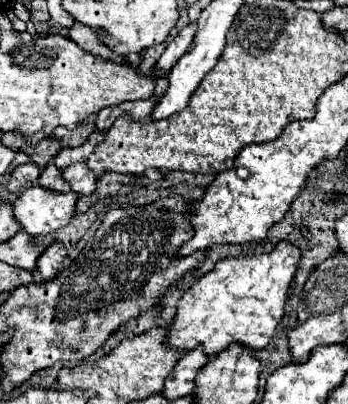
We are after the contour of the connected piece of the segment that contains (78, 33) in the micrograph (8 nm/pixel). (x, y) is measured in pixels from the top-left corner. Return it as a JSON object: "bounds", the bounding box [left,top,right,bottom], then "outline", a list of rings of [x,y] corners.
{"bounds":[66,23,126,61],"outline":[[[74,23],[70,29],[68,29],[68,35],[66,35],[70,41],[78,43],[78,47],[82,47],[84,51],[88,53],[94,53],[94,55],[102,55],[106,59],[116,59],[116,61],[126,61],[126,57],[122,55],[116,55],[114,51],[110,51],[108,47],[104,47],[104,43],[98,41],[98,35],[90,31],[90,27],[84,27],[80,23]]]}

